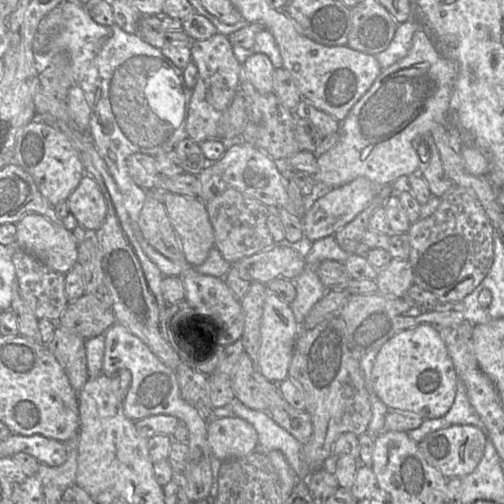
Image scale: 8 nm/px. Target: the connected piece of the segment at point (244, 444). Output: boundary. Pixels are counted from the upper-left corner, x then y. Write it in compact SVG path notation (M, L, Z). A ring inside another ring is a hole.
M212 417L208 420L207 441L216 459L229 461L256 451L258 435L246 420L238 417Z

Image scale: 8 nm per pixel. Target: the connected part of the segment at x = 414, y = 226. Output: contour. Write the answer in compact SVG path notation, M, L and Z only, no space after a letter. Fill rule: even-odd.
M454 188L454 191L442 198L438 209L427 218L411 224L407 231L410 242L408 258L413 270L413 285L432 292L444 305L460 303L487 276L494 261L495 229L481 202L465 188Z

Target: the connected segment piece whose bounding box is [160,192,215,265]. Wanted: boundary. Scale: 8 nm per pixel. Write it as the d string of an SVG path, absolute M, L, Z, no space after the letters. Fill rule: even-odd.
M166 193L160 200L181 239L183 254L190 265L203 263L215 246L215 235L205 203L199 198Z

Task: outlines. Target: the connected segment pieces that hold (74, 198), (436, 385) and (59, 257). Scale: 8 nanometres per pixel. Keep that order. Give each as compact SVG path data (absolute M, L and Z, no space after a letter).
M83 176L66 203L70 213L82 228L96 231L103 224L107 214L107 205L100 187L91 176Z
M421 324L398 332L377 352L372 369L371 381L375 394L392 411L410 417L437 419L443 417L453 405L458 375L439 329L433 325Z
M30 213L16 224L16 245L52 269L66 274L77 263L79 242L72 231Z

